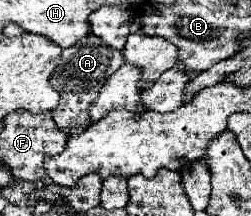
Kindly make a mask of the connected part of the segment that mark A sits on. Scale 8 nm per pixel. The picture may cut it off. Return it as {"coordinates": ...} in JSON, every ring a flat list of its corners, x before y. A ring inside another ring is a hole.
{"coordinates":[[89,33,85,39,79,39,73,47,67,47,61,51,61,61,55,67,53,77,51,77,53,89,61,95,59,105,51,111,57,129,61,129,67,135,79,135,79,133,83,133,85,127,91,125,89,105,97,99,97,93,99,93,101,85,105,83,105,77,109,77,109,73,115,73,117,65,121,65,121,63,123,63,121,51,105,45,93,33]]}

